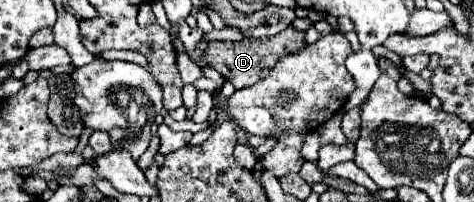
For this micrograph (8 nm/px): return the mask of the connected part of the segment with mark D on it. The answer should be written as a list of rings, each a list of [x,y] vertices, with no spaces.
[[[289,26],[283,32],[279,32],[275,36],[265,36],[265,38],[243,38],[239,42],[211,40],[211,42],[207,42],[207,50],[203,56],[205,56],[207,64],[213,70],[217,70],[225,80],[233,82],[235,88],[247,88],[251,84],[267,78],[267,74],[273,70],[273,66],[275,66],[275,62],[279,62],[279,58],[283,58],[287,54],[295,54],[295,52],[303,50],[305,46],[307,46],[305,32]]]

